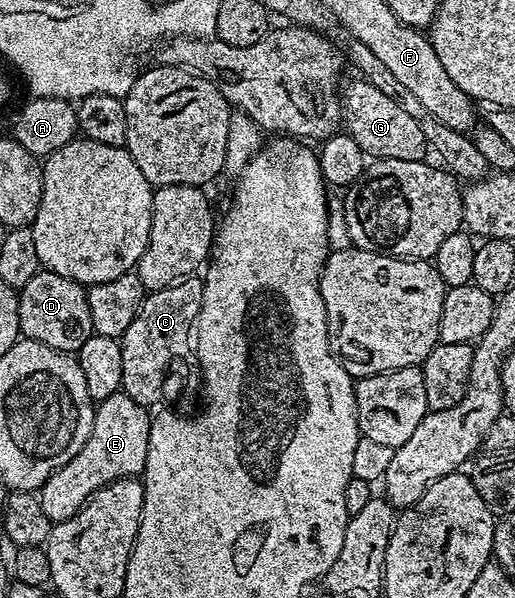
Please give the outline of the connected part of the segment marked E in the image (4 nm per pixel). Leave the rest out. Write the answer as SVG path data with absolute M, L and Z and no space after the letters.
M121 390L95 407L92 430L88 434L88 442L84 442L80 454L76 454L76 458L72 458L72 462L60 466L60 470L53 472L48 478L48 482L44 482L44 486L37 493L40 506L44 506L44 514L48 514L51 525L72 519L89 502L92 494L96 494L96 490L129 476L141 477L142 473L146 471L148 462L148 450L150 449L148 434L150 433L151 419L151 413L147 408L132 402L132 398L128 398Z

